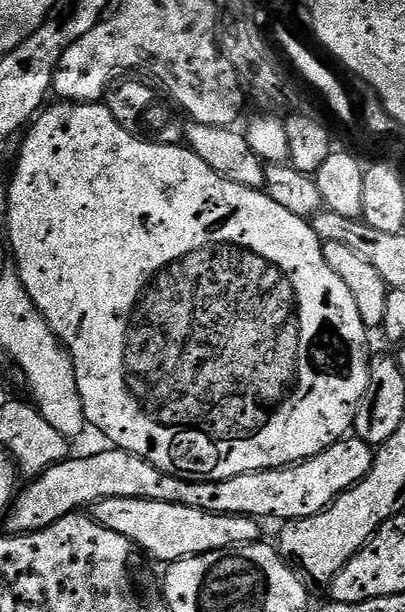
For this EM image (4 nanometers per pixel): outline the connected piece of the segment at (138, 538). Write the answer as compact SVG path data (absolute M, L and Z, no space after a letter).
M104 498L92 506L92 519L116 534L124 534L135 549L147 552L154 560L163 560L169 566L177 560L192 558L209 552L227 552L230 548L242 548L245 544L257 544L263 539L262 528L253 516L225 516L208 514L204 510L192 510L192 506L172 506L172 502L152 502L144 498Z

